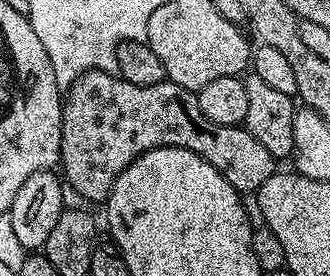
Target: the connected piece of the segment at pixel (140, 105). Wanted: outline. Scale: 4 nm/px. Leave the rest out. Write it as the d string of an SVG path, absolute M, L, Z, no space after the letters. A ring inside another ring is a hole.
M86 72L75 84L71 84L64 96L62 106L62 154L60 157L61 175L65 183L82 196L83 201L105 201L110 188L120 178L120 174L136 158L154 148L187 148L192 150L204 162L208 162L240 194L257 193L268 178L276 171L276 158L268 154L261 142L256 142L245 127L233 124L220 126L208 118L204 118L204 110L200 110L197 95L174 84L168 79L161 80L154 86L132 86L132 82L122 79L114 72Z

